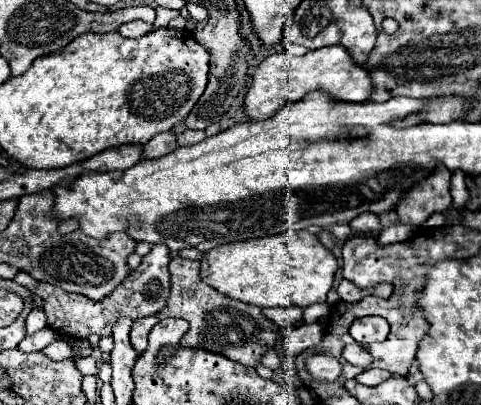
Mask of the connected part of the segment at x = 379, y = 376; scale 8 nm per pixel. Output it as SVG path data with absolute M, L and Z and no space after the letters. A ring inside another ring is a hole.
M367 369L367 371L363 371L361 375L357 375L355 379L357 379L359 383L367 385L367 387L375 387L375 385L383 383L383 381L389 379L389 377L391 377L389 371L383 371L383 369Z

